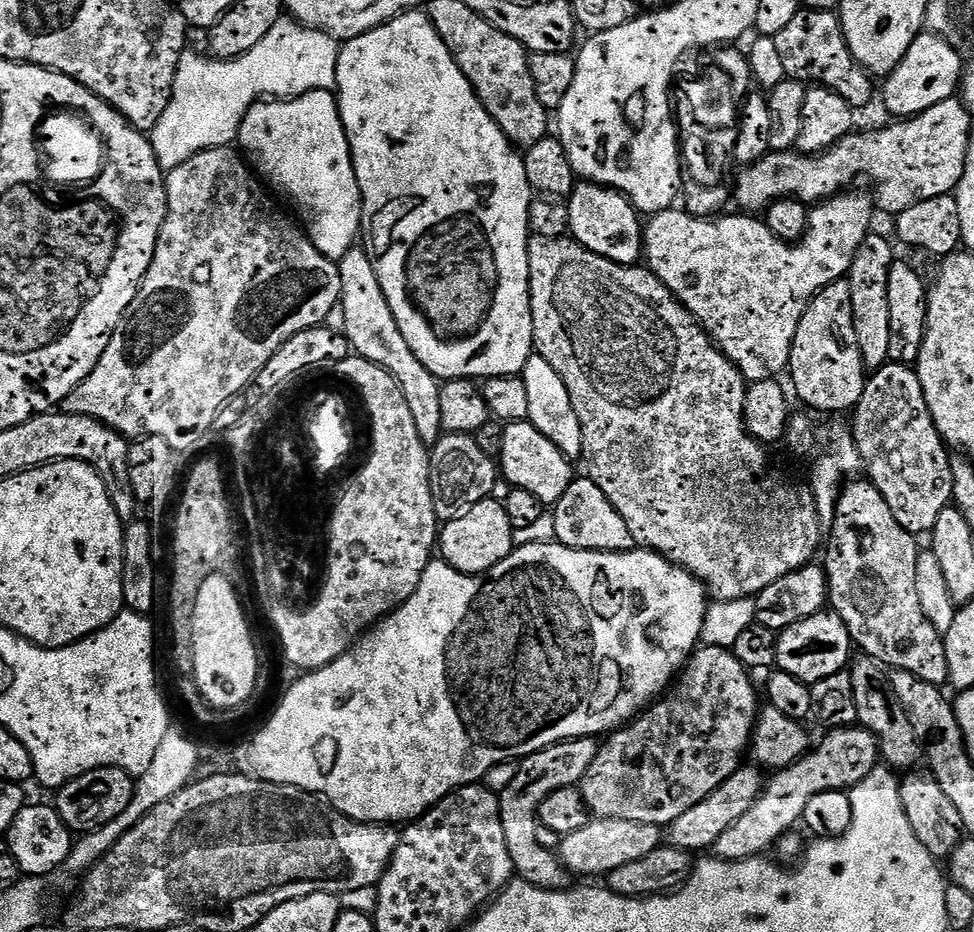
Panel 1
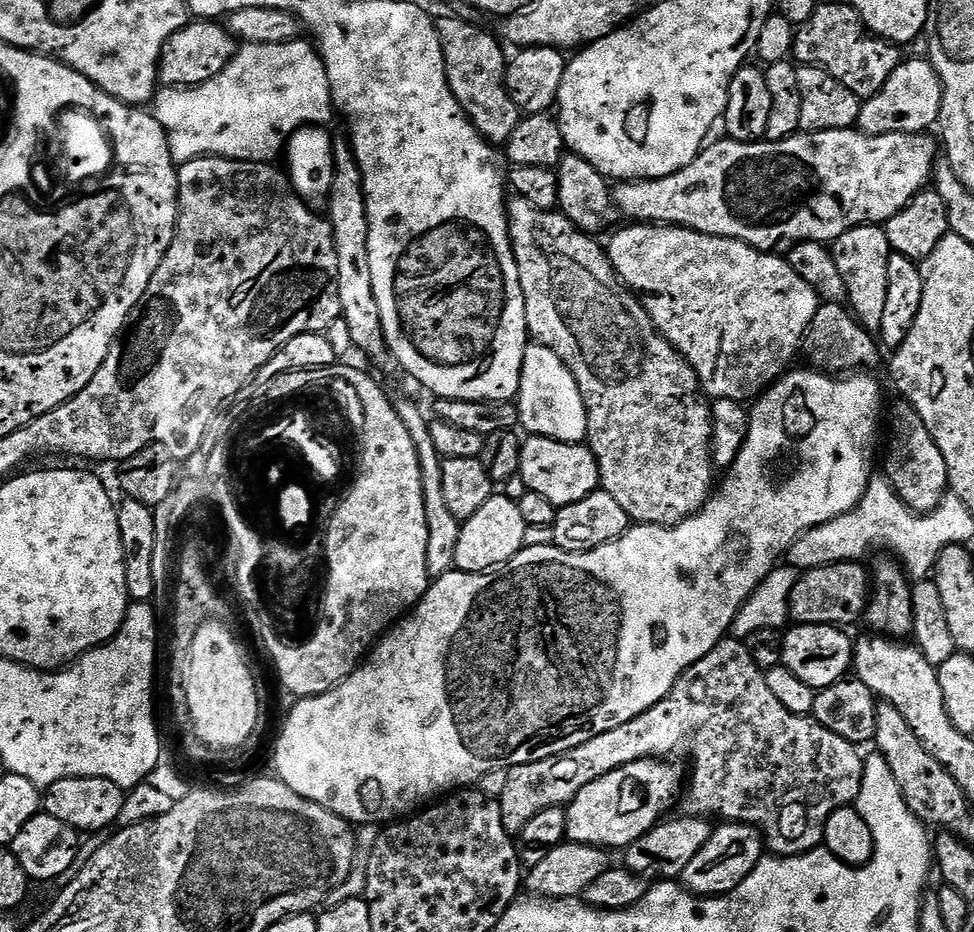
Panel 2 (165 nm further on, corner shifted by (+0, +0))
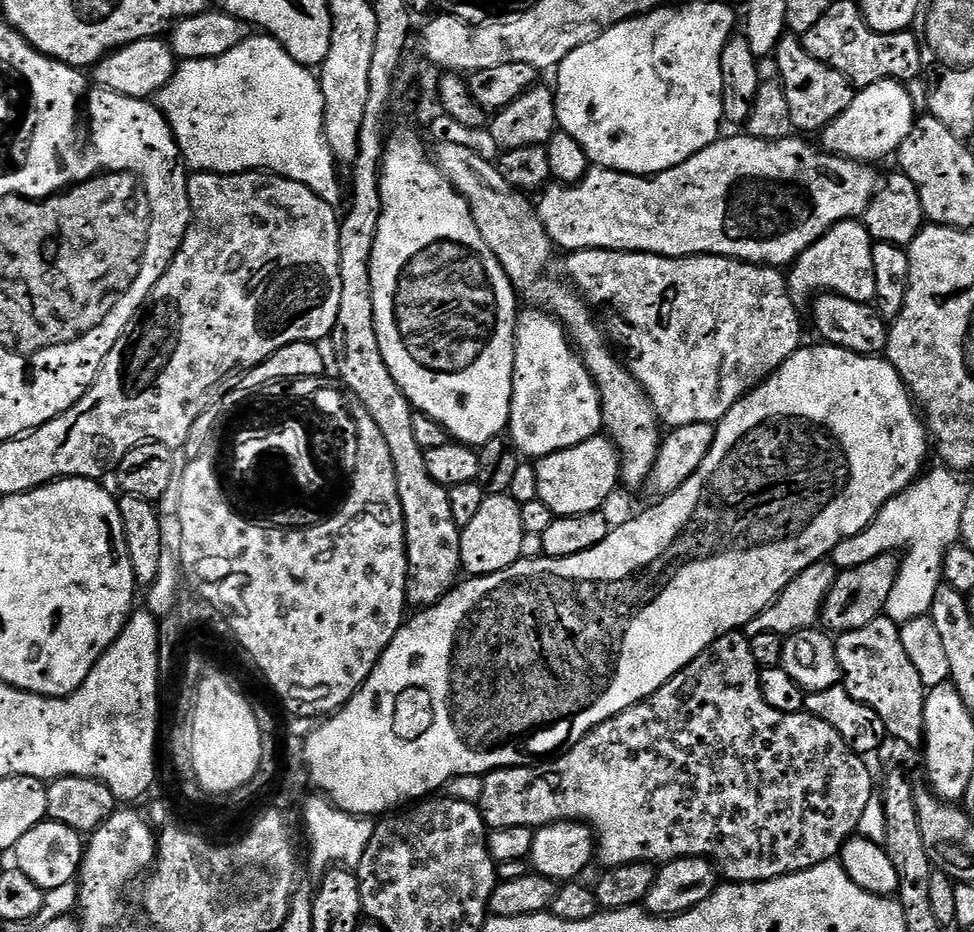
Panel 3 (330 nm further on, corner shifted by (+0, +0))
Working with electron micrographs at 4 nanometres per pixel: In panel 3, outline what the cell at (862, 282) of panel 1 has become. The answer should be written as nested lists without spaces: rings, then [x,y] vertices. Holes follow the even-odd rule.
[[[859,219],[835,224],[818,238],[818,242],[814,242],[814,246],[792,261],[786,272],[788,295],[797,306],[807,305],[814,294],[822,292],[836,292],[859,304],[872,304],[876,299],[873,243],[871,234]]]

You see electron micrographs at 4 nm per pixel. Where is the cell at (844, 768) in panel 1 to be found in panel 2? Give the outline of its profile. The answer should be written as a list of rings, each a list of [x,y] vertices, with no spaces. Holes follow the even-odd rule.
[[[721,823],[713,827],[710,842],[706,842],[706,846],[702,846],[702,850],[698,850],[694,858],[690,858],[682,883],[696,896],[724,896],[737,888],[765,855],[764,838],[761,829],[755,824]]]

